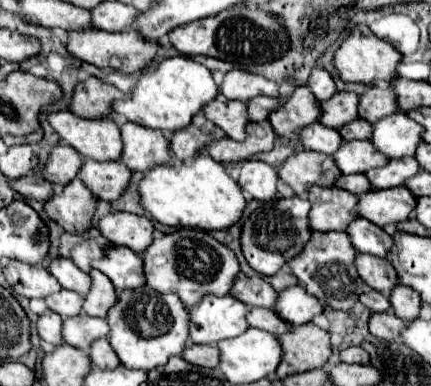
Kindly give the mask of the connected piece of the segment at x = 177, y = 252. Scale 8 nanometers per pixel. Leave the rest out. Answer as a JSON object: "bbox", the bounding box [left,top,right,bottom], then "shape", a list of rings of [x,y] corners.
{"bbox":[141,229,239,307],"shape":[[[177,229],[167,235],[157,235],[141,253],[147,285],[159,293],[175,293],[185,307],[201,301],[203,295],[227,295],[233,279],[239,273],[235,253],[201,229]]]}

